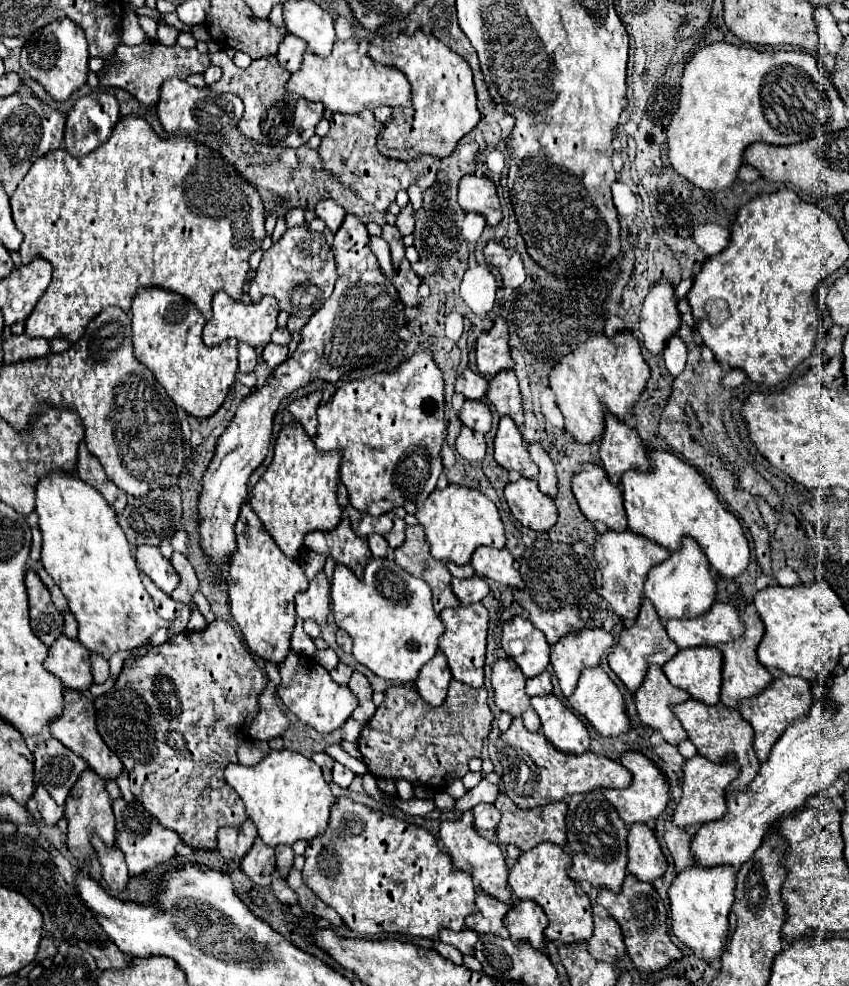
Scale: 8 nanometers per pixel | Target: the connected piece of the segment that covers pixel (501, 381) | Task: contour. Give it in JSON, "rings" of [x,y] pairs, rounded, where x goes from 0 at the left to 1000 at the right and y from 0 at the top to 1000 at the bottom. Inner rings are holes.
{"rings":[[[588,376],[576,388],[574,401],[588,421],[600,421],[609,431],[616,431],[616,409],[607,376]]]}

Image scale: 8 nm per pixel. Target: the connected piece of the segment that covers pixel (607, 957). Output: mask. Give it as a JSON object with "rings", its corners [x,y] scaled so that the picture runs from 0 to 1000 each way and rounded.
{"rings":[[[720,928],[701,930],[701,942],[698,942],[698,950],[691,954],[691,962],[703,975],[713,975],[722,979],[736,967],[731,940],[729,936],[724,936],[724,932],[720,932]]]}

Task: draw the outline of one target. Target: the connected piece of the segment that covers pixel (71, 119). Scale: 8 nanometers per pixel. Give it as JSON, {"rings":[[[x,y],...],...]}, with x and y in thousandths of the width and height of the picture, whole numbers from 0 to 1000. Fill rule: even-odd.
{"rings":[[[107,92],[86,106],[77,127],[77,149],[86,159],[98,159],[124,145],[140,123],[140,104],[131,94]]]}

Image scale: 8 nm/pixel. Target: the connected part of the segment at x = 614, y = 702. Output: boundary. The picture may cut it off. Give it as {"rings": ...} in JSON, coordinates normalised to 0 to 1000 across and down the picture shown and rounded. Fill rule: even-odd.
{"rings":[[[694,676],[691,681],[687,681],[687,685],[682,687],[682,693],[680,693],[680,701],[670,707],[670,715],[682,725],[687,725],[703,739],[703,743],[710,747],[724,747],[724,745],[736,743],[741,739],[741,729],[736,723],[734,705],[729,703],[727,695],[717,689],[717,685],[708,676]]]}

